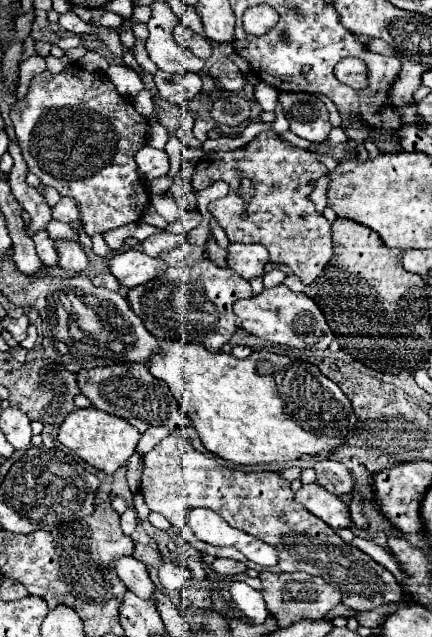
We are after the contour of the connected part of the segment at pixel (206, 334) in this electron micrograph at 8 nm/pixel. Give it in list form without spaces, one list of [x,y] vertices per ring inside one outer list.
[[[182,244],[176,250],[162,252],[160,258],[168,264],[168,270],[142,286],[128,292],[130,308],[142,318],[144,326],[158,338],[170,336],[180,342],[202,342],[210,352],[218,352],[234,334],[236,314],[232,310],[236,300],[250,298],[252,288],[246,280],[240,280],[230,268],[216,266],[208,254],[200,254],[194,262],[194,246]]]

